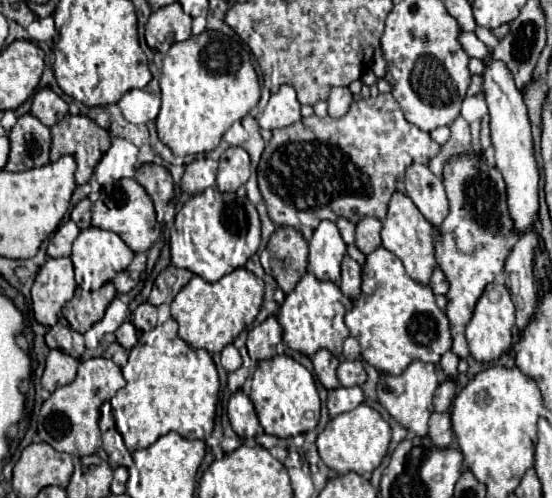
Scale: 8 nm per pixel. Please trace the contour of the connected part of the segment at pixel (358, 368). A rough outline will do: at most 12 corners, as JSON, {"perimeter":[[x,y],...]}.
{"perimeter":[[360,360],[338,366],[340,386],[362,386],[366,370]]}

